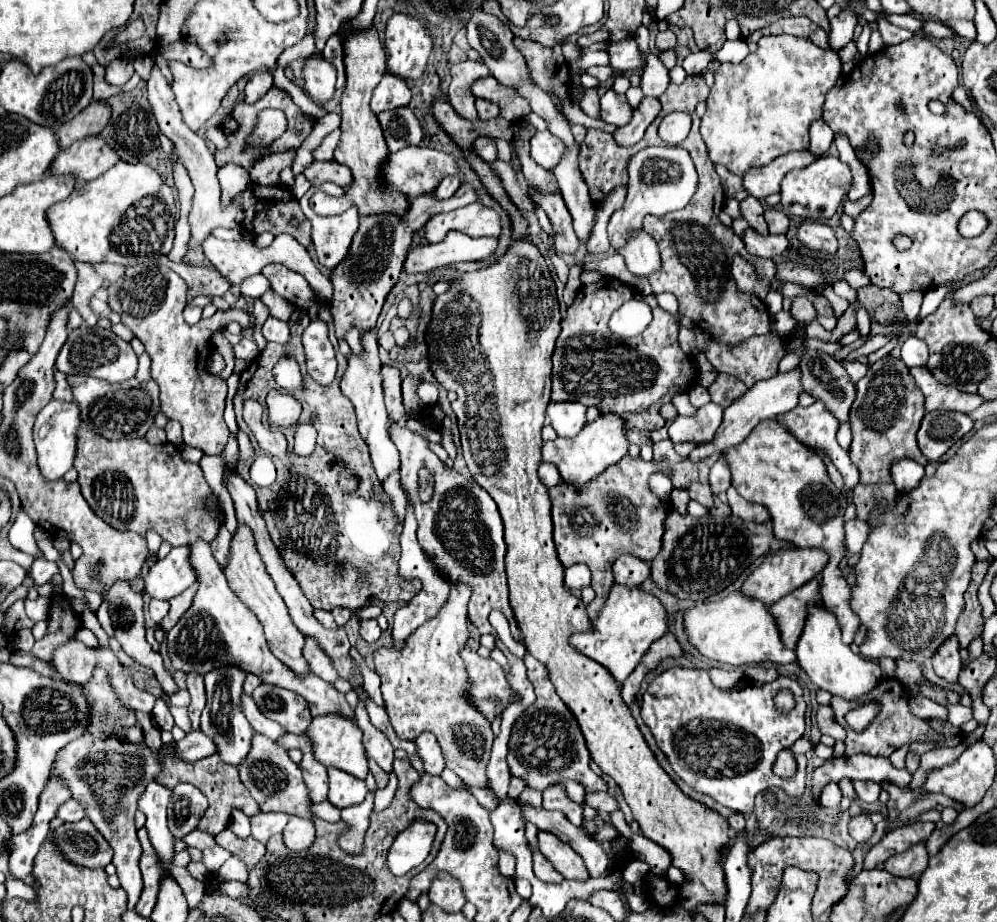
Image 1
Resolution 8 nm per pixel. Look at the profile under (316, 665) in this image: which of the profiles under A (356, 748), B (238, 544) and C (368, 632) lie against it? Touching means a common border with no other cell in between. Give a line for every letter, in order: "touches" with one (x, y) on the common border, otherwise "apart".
A: apart
B: touches (303, 656)
C: apart

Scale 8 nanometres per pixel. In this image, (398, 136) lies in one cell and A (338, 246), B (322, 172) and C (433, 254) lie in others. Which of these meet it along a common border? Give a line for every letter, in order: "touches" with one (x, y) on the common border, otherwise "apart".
A: apart
B: apart
C: apart

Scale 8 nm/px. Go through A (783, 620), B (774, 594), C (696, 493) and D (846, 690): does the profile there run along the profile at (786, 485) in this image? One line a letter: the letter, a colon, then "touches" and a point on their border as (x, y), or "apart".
A: touches (819, 590)
B: touches (818, 548)
C: apart
D: touches (836, 622)

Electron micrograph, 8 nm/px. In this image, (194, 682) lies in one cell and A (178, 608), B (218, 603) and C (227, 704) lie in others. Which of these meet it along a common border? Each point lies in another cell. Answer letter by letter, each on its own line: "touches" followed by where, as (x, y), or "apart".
A: apart
B: touches (196, 674)
C: touches (205, 703)

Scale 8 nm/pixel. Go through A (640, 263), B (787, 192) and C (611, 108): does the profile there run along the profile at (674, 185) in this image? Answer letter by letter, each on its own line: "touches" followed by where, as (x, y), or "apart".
A: touches (629, 238)
B: apart
C: apart

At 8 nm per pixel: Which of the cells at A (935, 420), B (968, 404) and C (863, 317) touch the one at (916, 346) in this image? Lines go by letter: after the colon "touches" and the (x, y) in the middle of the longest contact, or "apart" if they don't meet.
A: apart
B: touches (918, 366)
C: apart

